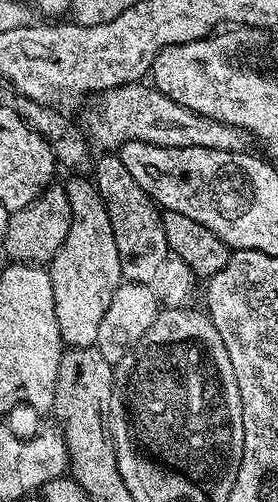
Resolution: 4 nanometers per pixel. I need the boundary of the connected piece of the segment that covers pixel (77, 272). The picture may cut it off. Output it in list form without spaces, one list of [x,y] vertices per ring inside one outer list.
[[[86,175],[70,178],[64,188],[68,207],[72,207],[72,227],[68,227],[68,239],[64,239],[60,251],[50,260],[48,272],[56,307],[56,327],[60,327],[63,346],[83,349],[96,346],[104,311],[108,311],[108,303],[123,279],[120,255],[116,255],[116,235],[112,235],[112,219],[108,219],[97,185]]]

